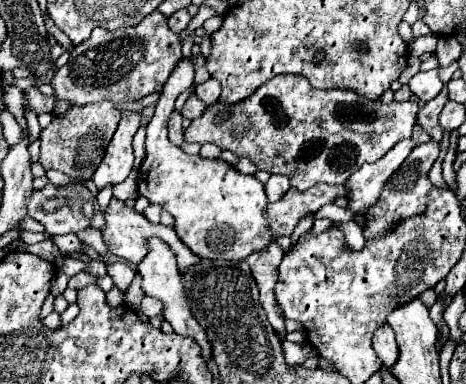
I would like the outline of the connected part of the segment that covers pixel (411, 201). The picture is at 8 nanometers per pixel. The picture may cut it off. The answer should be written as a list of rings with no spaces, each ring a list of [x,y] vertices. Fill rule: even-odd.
[[[435,140],[419,144],[419,146],[413,148],[413,152],[407,156],[407,160],[401,164],[401,168],[391,176],[391,180],[387,180],[387,184],[383,188],[383,194],[379,196],[377,204],[373,204],[369,208],[369,212],[365,214],[365,226],[363,226],[365,228],[363,230],[365,238],[383,234],[395,222],[399,222],[407,216],[415,216],[415,214],[423,212],[425,202],[427,202],[427,192],[433,188],[433,184],[427,178],[427,172],[433,166],[433,162],[437,160],[437,156],[439,156],[439,142],[435,142]]]

